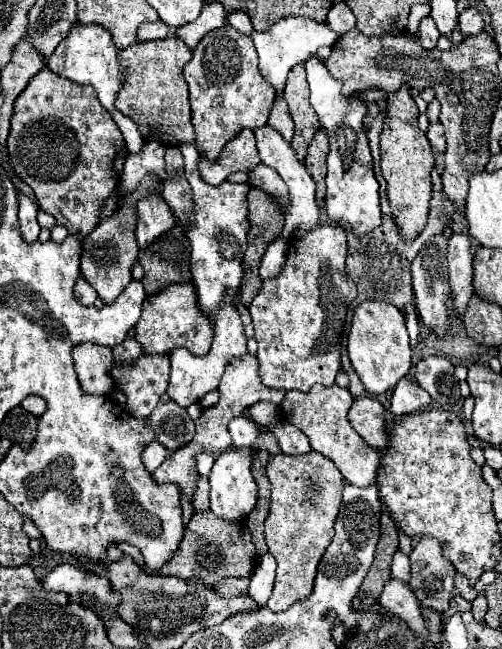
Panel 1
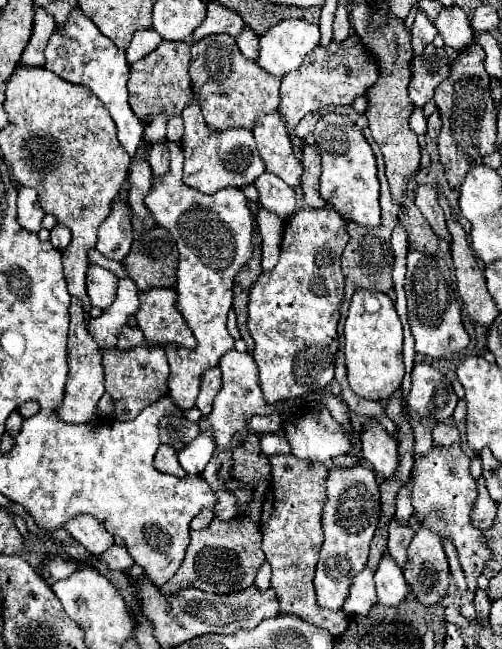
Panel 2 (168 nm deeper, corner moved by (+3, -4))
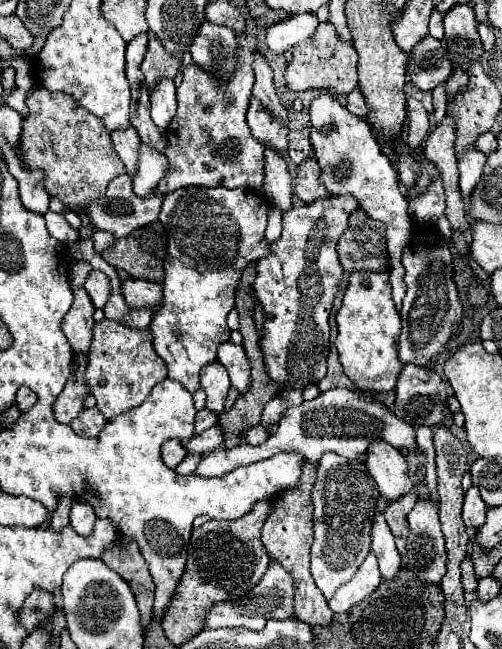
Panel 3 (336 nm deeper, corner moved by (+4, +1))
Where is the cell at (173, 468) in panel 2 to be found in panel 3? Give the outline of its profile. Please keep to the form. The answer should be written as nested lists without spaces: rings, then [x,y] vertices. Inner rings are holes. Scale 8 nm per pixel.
[[[169,439],[169,441],[163,443],[163,453],[161,453],[161,457],[163,457],[163,463],[165,463],[167,467],[175,469],[175,467],[185,459],[185,455],[187,455],[187,449],[183,447],[183,443],[181,443],[179,439]]]

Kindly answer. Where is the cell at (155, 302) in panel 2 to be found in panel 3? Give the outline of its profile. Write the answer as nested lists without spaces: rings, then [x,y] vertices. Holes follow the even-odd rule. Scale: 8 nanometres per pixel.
[[[125,277],[123,281],[123,295],[125,301],[129,303],[129,307],[139,309],[139,307],[159,307],[161,305],[161,285],[153,283],[153,281],[145,281],[145,279],[133,279],[133,277]]]

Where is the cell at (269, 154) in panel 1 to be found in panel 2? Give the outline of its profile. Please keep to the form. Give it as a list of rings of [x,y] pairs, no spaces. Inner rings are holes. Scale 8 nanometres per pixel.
[[[276,112],[262,116],[252,132],[266,170],[282,178],[288,186],[296,188],[304,170],[302,162],[292,152],[292,144],[288,142],[288,130],[280,116]]]

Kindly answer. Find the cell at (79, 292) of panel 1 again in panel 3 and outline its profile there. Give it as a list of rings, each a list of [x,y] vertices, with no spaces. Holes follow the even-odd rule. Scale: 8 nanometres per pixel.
[[[75,355],[71,377],[53,405],[53,413],[59,423],[69,423],[83,411],[83,399],[89,393],[89,387],[83,381],[85,367],[87,367],[87,357]]]

